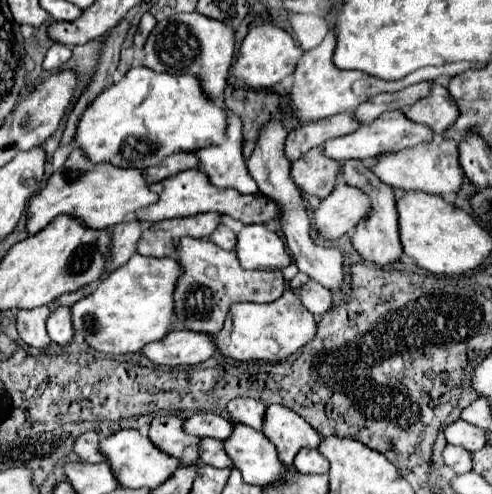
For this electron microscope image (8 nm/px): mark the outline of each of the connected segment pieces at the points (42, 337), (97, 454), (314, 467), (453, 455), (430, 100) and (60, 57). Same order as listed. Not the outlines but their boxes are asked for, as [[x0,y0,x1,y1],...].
[[16,308,50,348],[74,432,106,462],[294,450,328,474],[444,444,472,474],[406,84,460,134],[42,42,72,72]]

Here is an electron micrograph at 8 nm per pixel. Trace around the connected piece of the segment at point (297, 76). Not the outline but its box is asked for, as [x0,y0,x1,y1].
[290,30,408,122]

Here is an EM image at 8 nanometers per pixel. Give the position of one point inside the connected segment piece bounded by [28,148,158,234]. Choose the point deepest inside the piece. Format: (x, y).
(100, 195)

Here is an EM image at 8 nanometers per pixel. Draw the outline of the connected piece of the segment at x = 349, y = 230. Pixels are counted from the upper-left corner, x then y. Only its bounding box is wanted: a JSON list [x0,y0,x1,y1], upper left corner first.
[316,182,372,240]

